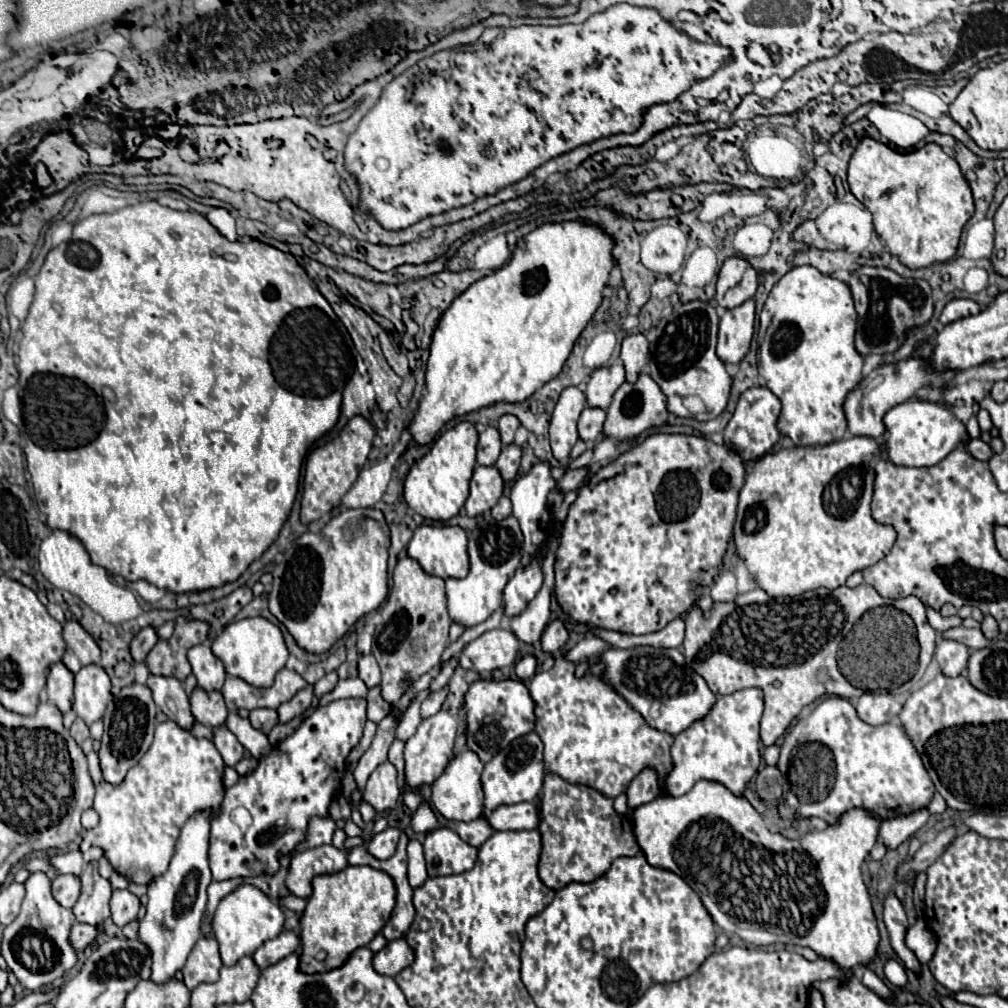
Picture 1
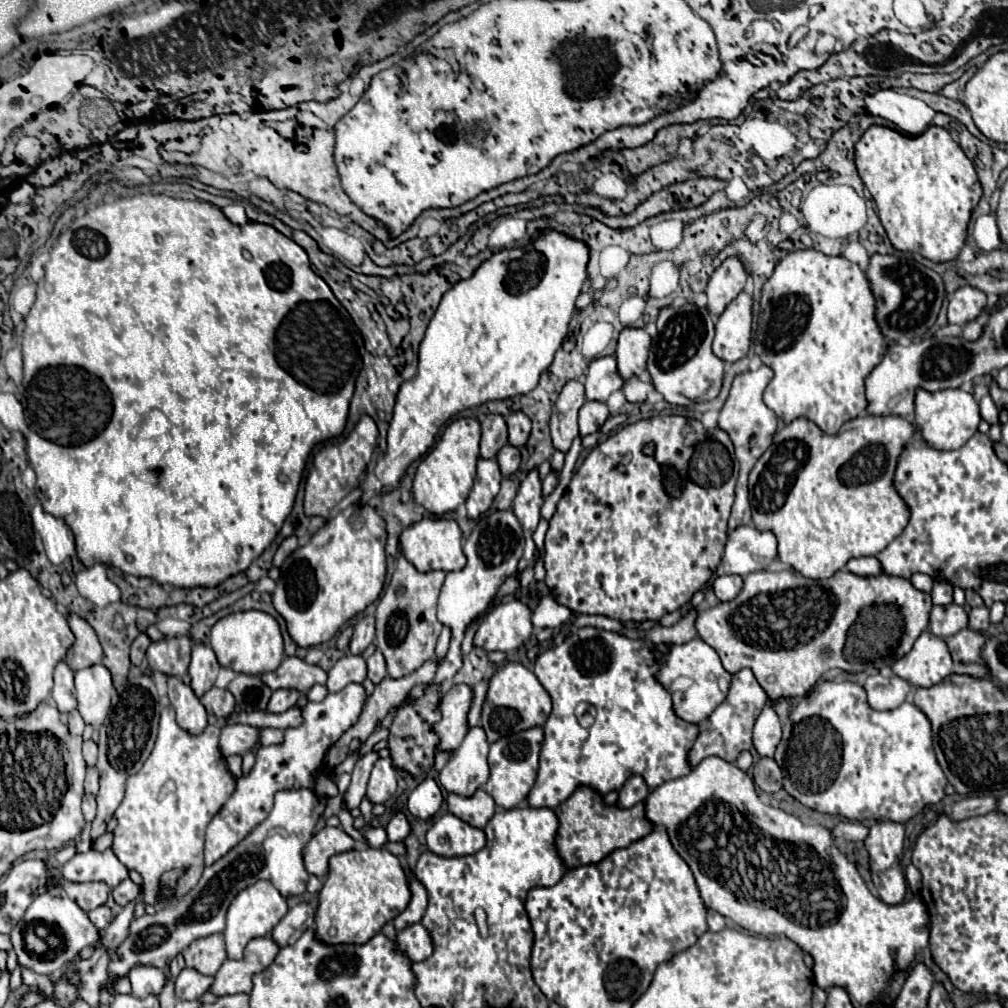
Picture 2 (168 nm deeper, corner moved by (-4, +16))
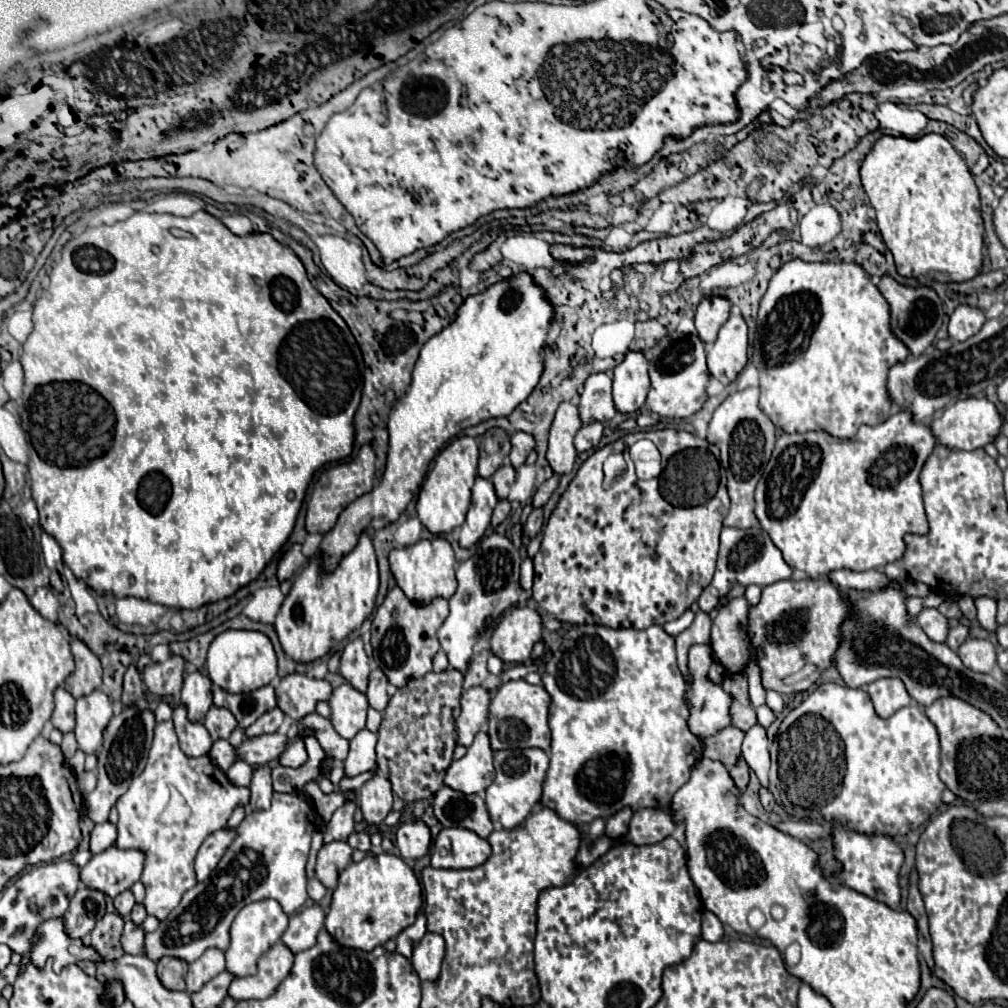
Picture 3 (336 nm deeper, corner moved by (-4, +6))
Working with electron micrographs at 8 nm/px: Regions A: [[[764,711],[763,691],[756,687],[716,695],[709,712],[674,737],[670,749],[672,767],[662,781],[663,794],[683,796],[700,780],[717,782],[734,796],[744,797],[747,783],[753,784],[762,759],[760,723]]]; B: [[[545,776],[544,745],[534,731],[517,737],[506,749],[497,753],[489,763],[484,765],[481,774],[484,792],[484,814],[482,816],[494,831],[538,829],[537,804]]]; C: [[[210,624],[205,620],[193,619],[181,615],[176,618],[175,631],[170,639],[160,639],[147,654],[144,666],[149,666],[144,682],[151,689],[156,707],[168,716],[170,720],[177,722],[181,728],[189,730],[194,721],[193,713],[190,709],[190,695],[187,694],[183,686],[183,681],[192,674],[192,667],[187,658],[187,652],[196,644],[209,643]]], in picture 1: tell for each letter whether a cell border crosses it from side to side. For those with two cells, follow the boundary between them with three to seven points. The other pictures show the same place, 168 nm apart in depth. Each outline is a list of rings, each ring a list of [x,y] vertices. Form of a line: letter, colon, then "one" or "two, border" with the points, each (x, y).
A: one
B: two, border (538, 798), (532, 802), (502, 803), (484, 813)
C: two, border (147, 672), (172, 675), (182, 681)

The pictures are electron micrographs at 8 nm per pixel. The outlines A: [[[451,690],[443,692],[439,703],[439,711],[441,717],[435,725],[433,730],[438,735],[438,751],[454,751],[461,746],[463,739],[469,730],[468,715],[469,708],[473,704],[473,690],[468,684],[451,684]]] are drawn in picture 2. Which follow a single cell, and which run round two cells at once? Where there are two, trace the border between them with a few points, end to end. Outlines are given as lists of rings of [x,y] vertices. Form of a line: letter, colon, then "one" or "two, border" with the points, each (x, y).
A: one

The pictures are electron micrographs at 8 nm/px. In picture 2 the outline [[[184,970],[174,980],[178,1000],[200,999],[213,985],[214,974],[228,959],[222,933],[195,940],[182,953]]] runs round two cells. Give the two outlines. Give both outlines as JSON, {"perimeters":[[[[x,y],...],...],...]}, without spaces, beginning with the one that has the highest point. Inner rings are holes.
{"perimeters":[[[[211,934],[195,940],[182,953],[182,958],[186,968],[192,968],[207,976],[214,976],[225,959],[228,959],[223,934]]],[[[184,967],[181,973],[174,980],[174,992],[178,1000],[197,1000],[200,999],[213,985],[214,976],[207,976]]]]}

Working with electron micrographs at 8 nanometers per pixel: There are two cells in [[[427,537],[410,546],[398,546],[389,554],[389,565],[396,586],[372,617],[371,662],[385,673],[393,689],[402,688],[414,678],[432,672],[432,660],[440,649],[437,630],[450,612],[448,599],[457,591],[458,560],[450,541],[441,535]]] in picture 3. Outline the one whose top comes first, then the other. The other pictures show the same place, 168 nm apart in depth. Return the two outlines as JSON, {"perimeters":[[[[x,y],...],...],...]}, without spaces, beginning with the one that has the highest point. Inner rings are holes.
{"perimeters":[[[[441,535],[427,537],[410,546],[398,546],[389,554],[389,565],[392,577],[401,587],[409,600],[420,603],[429,603],[435,597],[451,598],[457,591],[456,566],[458,560],[450,541]]],[[[399,585],[393,586],[383,603],[374,609],[372,617],[371,662],[385,673],[393,689],[402,688],[414,678],[432,672],[432,660],[440,649],[437,630],[449,614],[448,599],[435,597],[429,603],[409,600]]]]}

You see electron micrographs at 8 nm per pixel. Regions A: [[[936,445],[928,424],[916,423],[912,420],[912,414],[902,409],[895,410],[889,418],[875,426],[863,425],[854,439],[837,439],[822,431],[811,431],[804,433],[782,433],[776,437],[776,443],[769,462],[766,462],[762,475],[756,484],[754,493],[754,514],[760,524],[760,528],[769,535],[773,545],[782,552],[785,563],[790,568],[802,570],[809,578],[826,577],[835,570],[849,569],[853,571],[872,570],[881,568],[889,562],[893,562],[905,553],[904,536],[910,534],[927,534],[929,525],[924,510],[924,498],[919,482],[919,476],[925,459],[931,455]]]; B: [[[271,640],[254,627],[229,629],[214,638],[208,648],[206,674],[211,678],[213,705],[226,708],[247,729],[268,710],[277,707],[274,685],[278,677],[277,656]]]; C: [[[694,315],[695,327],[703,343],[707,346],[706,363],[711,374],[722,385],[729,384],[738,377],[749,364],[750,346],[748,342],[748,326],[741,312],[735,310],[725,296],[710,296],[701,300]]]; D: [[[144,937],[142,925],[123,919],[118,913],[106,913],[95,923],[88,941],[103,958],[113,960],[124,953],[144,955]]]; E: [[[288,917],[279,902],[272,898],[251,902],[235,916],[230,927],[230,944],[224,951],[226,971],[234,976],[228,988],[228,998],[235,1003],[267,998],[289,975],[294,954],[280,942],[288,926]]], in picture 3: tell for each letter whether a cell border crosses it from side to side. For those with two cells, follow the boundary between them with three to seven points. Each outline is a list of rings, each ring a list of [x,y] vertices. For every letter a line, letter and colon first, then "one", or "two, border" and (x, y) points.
A: one
B: two, border (272, 684), (263, 685), (253, 691), (236, 693), (219, 685), (214, 685)
C: two, border (734, 309), (718, 329), (714, 340), (707, 346)
D: two, border (125, 920), (119, 936), (119, 943), (124, 952)
E: two, border (279, 942), (274, 943), (258, 959), (254, 973), (234, 977)

